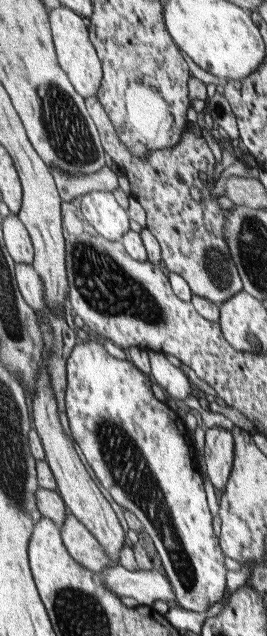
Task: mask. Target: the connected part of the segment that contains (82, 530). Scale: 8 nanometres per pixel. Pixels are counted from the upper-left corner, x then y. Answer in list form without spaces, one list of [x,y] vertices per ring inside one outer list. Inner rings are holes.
[[[65,512],[65,518],[59,528],[61,528],[61,540],[69,556],[73,556],[73,560],[77,560],[81,566],[97,574],[109,564],[109,558],[105,556],[105,550],[101,548],[97,538],[77,518]]]

